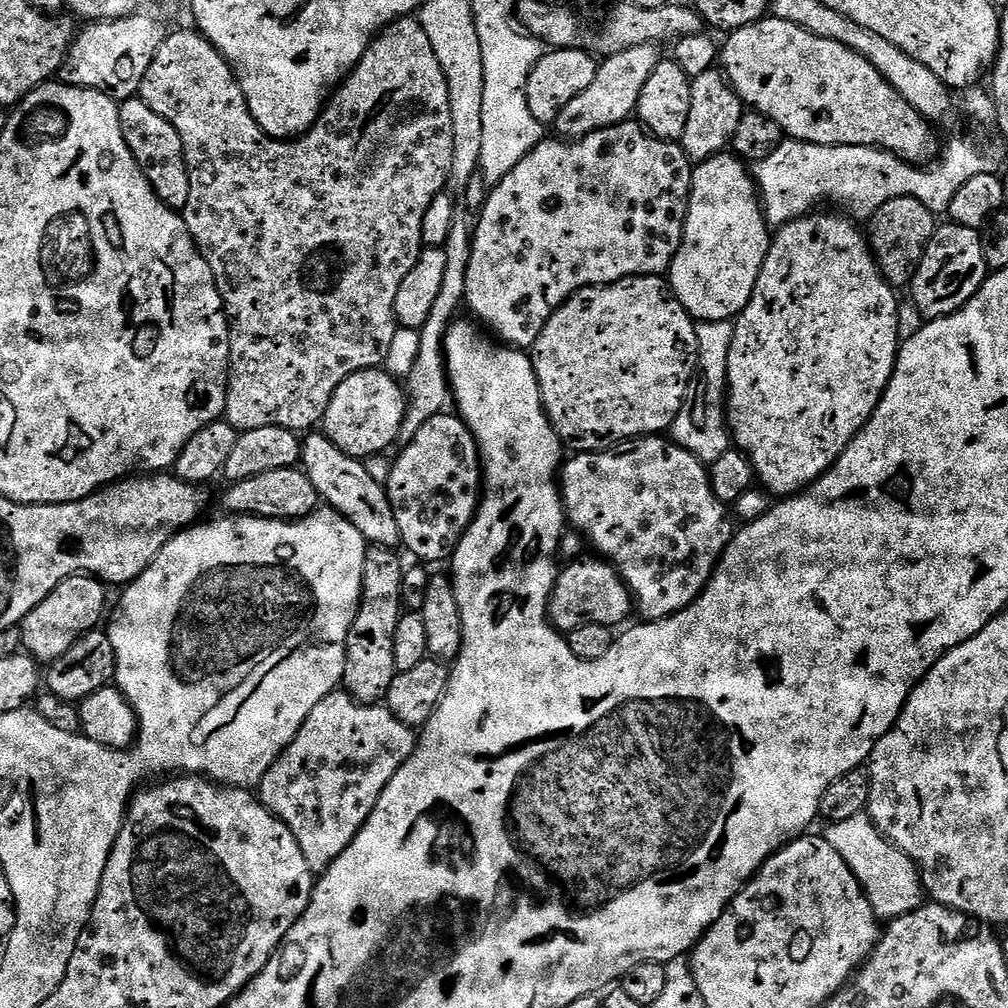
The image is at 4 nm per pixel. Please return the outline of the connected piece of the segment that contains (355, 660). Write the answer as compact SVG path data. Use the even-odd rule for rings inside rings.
M373 544L366 550L362 566L362 590L360 605L356 607L356 617L348 631L348 643L343 645L344 663L342 665L342 688L359 704L379 704L387 697L390 682L394 682L397 671L394 666L394 630L402 615L402 582L405 565L400 565L399 551Z

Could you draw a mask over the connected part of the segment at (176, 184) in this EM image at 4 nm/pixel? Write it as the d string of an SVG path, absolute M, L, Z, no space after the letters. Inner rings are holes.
M138 98L123 101L120 104L120 125L122 138L126 138L126 146L130 146L130 154L144 171L144 177L154 190L154 194L167 208L182 210L190 198L190 174L184 157L182 138L166 118L154 114L146 102Z

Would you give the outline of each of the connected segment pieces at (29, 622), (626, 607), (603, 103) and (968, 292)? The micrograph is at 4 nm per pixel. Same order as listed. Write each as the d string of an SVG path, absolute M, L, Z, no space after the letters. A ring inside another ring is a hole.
M81 574L63 580L26 618L20 621L22 648L27 655L37 662L51 662L62 658L78 638L87 632L101 627L100 619L104 616L104 607L108 604L108 592L104 581L97 580L94 576Z
M581 558L559 569L556 585L548 603L548 619L562 633L569 633L583 624L606 624L617 626L634 608L632 593L625 586L623 578L603 558L588 560Z
M655 44L634 46L634 50L622 50L622 54L614 54L599 61L594 82L590 82L587 90L582 90L574 102L569 102L558 114L554 125L555 135L569 140L581 140L599 128L609 128L615 124L623 124L635 113L638 98L642 98L642 86L654 74L654 66L662 59L661 49Z
M944 222L936 229L926 246L926 254L910 285L910 302L924 315L925 321L954 314L980 289L988 279L990 269L986 254L982 254L982 238L974 228Z

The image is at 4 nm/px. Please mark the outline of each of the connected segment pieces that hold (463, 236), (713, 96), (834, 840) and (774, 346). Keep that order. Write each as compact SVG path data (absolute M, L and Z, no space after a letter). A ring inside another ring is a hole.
M457 214L454 218L454 226L450 226L450 238L444 243L443 250L446 254L446 274L442 277L442 291L438 299L434 301L434 307L430 310L430 318L418 331L421 342L419 343L418 356L414 361L413 369L406 377L406 395L408 398L408 409L404 415L404 421L400 427L399 443L409 444L430 422L430 418L441 415L444 408L450 404L450 385L448 383L448 365L444 359L444 339L448 328L453 320L457 319L459 308L464 304L466 294L466 270L470 270L470 254L472 253L472 234L474 228L464 214Z
M713 70L706 74L698 74L698 78L692 80L690 118L686 122L686 134L682 134L682 138L678 142L684 153L688 155L688 159L699 162L709 160L712 156L721 155L731 145L734 130L738 130L738 122L742 122L745 111L746 105L744 101L740 99L740 95L728 83L728 77L724 75L723 71Z
M866 814L846 818L846 822L828 824L825 829L822 832L824 840L830 842L838 854L842 854L842 862L846 862L846 866L850 866L856 875L856 881L862 886L874 914L881 921L897 920L925 903L926 893L920 880L920 869L905 852L881 836Z
M819 212L802 216L798 220L789 220L773 235L766 262L762 266L762 274L758 274L758 282L754 286L754 294L746 310L742 310L735 319L736 329L730 342L726 389L726 423L730 440L747 456L752 464L755 479L776 498L787 498L811 488L812 483L822 473L834 466L834 462L844 453L846 446L850 446L852 439L864 429L864 425L874 414L892 377L896 353L899 352L902 343L898 338L898 310L901 301L896 300L897 289L888 284L880 273L876 259L872 256L872 249L868 247L868 237L862 231L861 225L844 214L827 216L826 213Z

